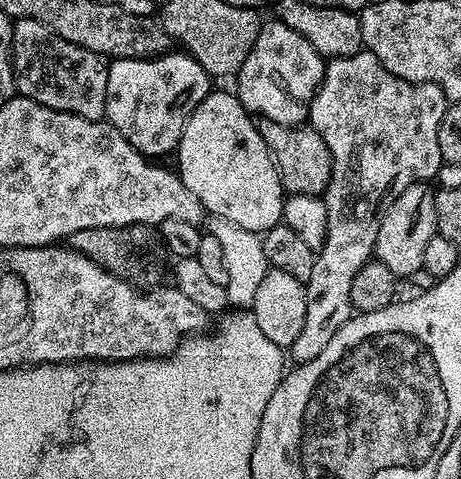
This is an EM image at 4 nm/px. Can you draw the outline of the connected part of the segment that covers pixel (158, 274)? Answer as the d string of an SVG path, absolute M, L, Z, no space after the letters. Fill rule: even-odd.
M126 225L120 229L86 229L77 231L69 238L70 248L84 253L96 261L102 269L107 269L114 277L129 282L136 287L155 287L163 277L163 257L165 250L158 232L150 225Z

